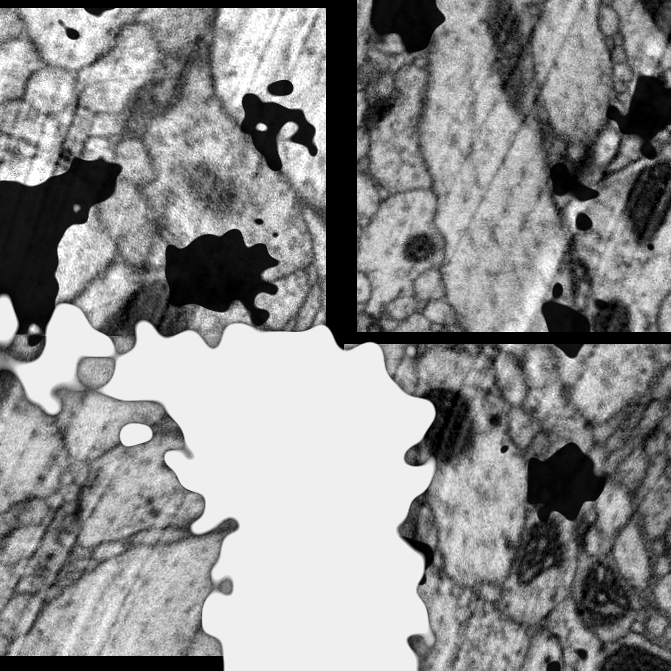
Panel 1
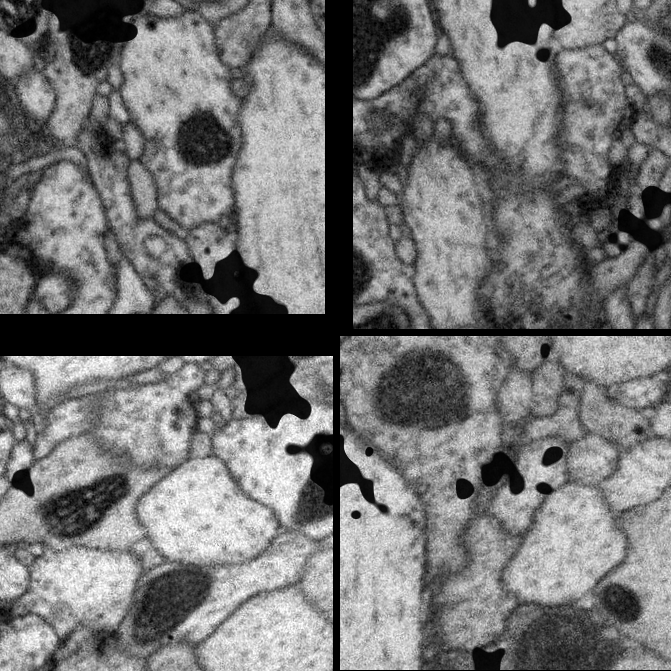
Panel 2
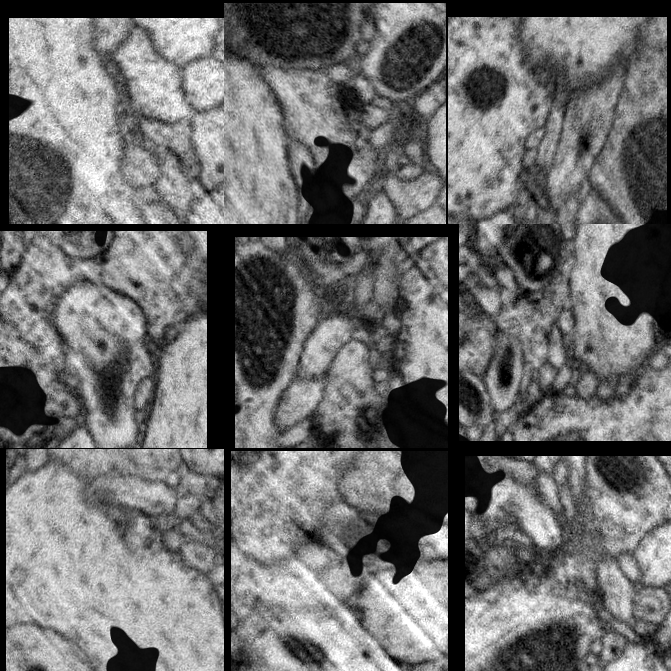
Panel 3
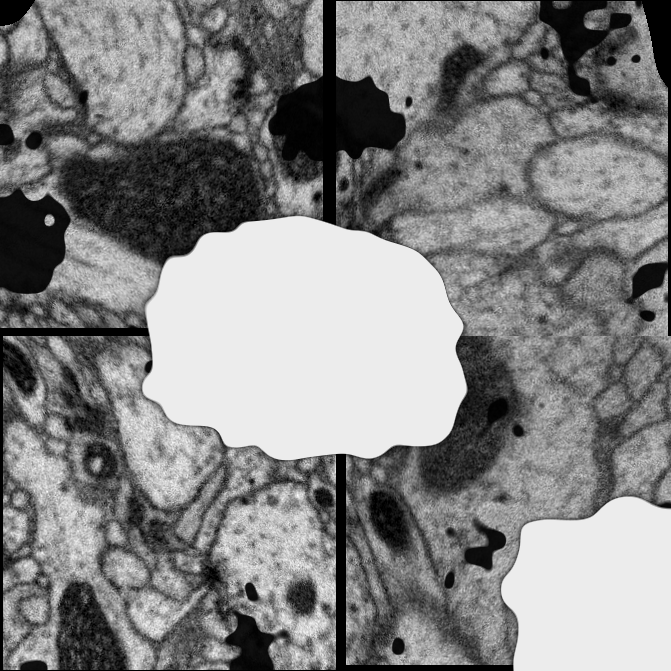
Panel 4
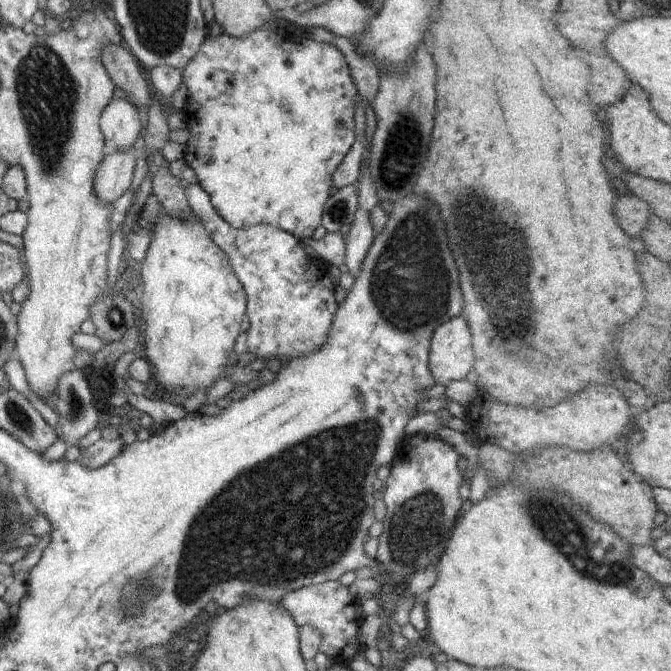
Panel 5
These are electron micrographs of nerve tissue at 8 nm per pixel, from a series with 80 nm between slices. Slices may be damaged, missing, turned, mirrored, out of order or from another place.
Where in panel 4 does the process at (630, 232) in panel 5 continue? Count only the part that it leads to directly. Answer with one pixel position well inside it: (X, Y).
(611, 402)

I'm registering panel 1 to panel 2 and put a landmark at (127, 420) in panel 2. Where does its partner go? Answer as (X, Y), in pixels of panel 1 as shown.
(157, 491)

